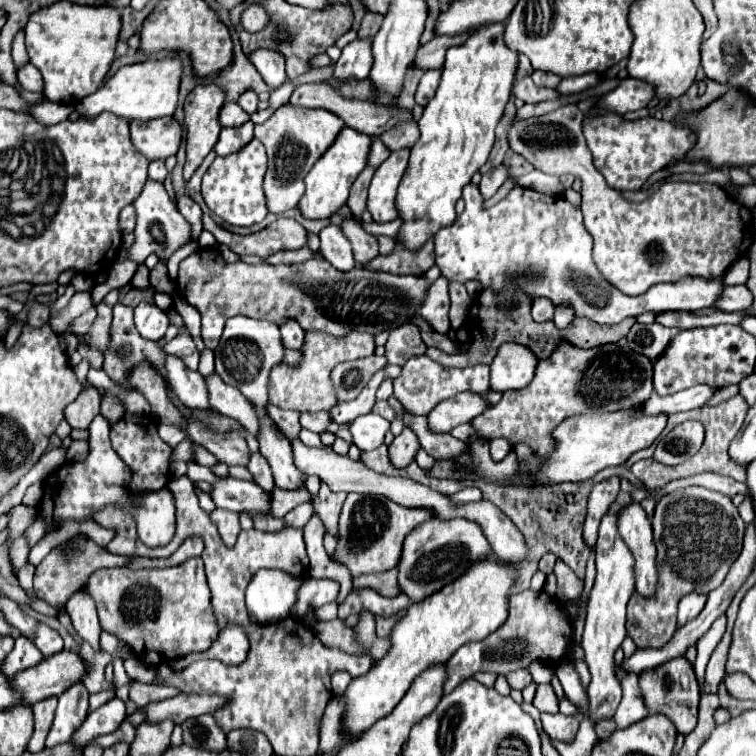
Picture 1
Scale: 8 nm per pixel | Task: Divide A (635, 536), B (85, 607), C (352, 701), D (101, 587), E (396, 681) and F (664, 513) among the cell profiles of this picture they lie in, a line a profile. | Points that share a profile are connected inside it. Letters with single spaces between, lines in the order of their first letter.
A
B
C E
D
F

